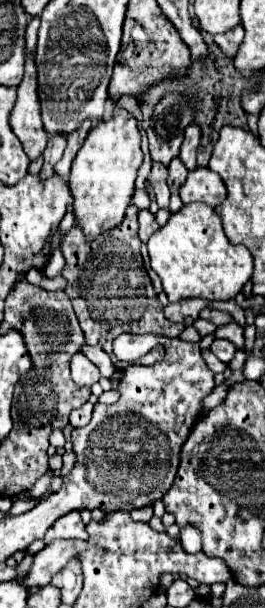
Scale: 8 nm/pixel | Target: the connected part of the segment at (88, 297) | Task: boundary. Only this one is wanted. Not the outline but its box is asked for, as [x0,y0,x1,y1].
[61,204,185,354]

